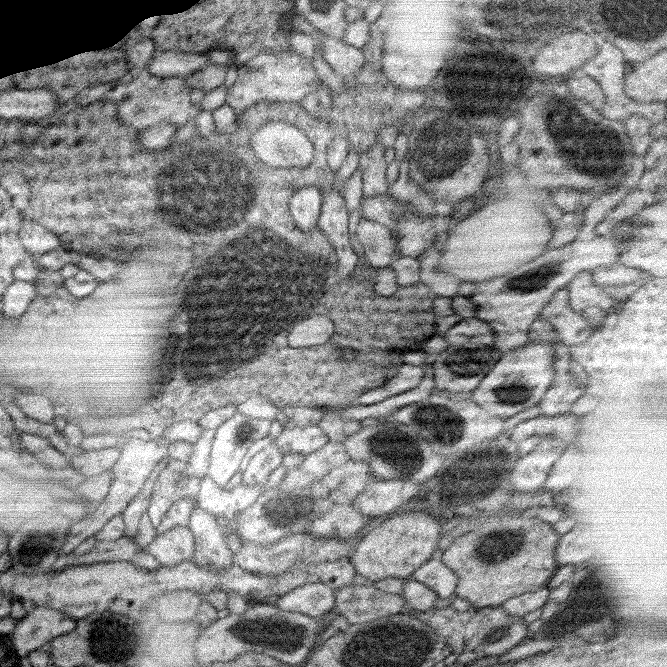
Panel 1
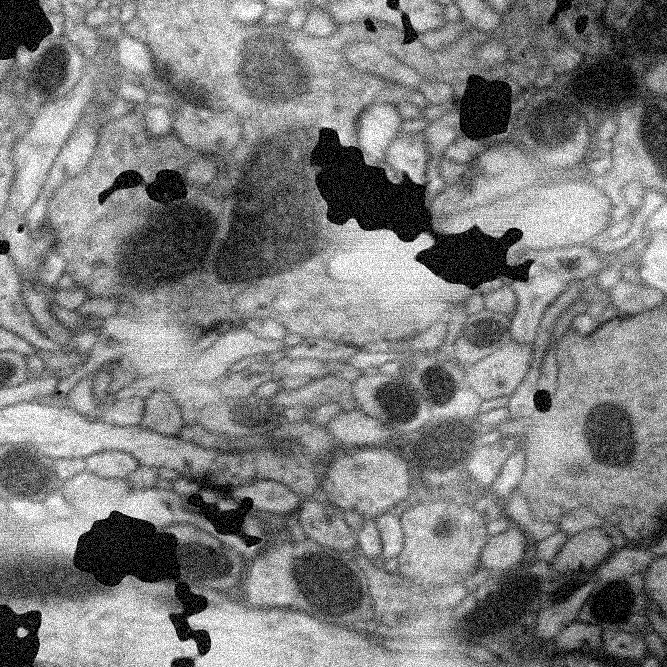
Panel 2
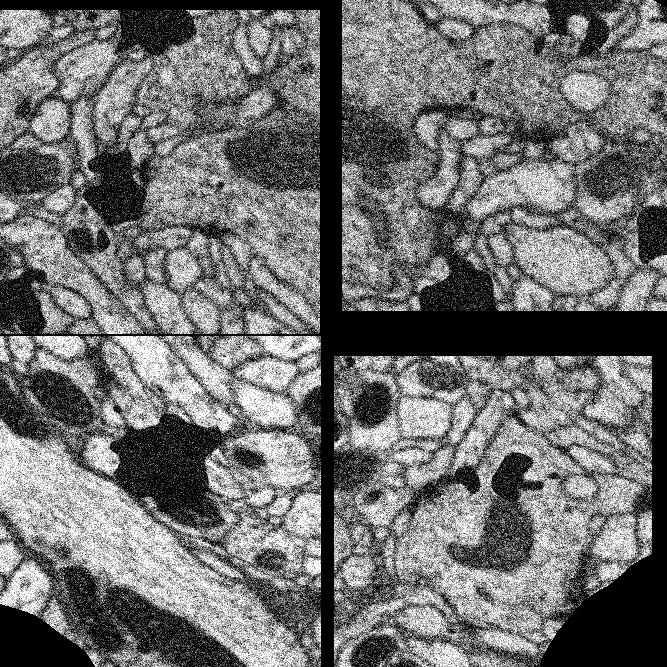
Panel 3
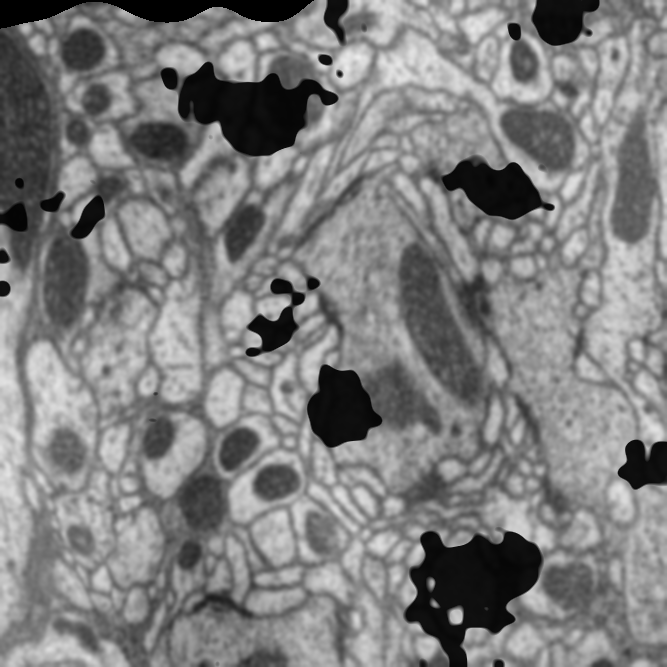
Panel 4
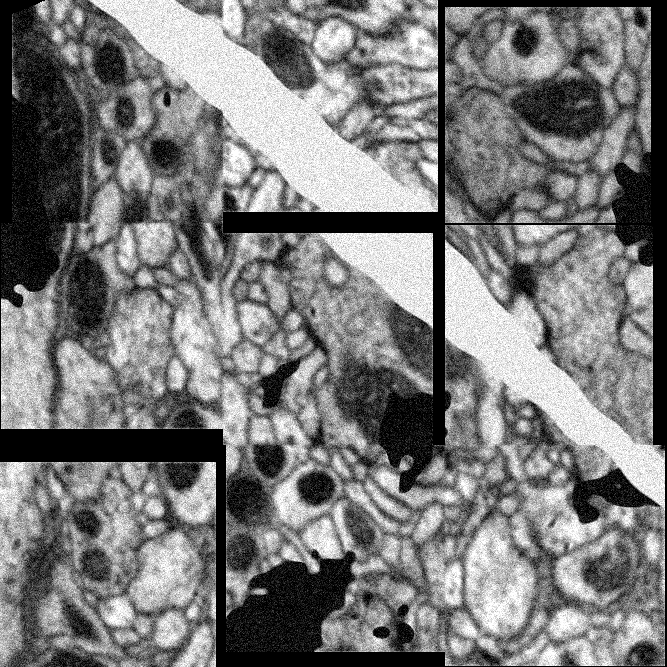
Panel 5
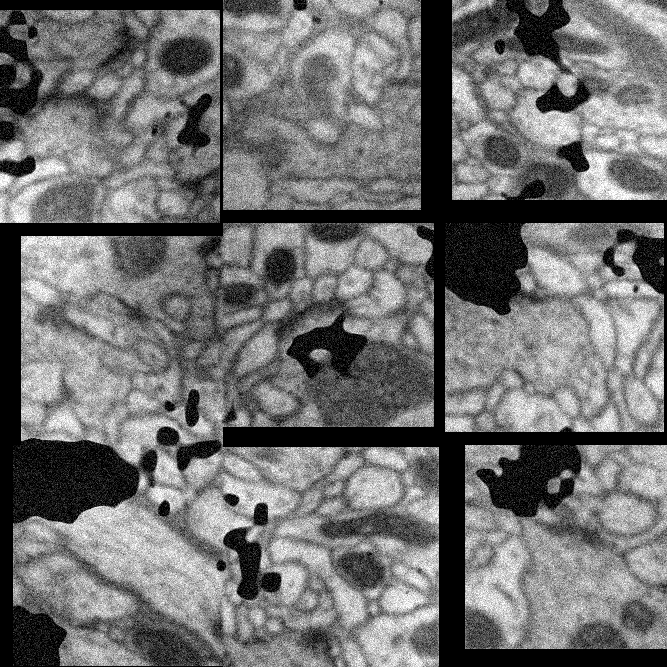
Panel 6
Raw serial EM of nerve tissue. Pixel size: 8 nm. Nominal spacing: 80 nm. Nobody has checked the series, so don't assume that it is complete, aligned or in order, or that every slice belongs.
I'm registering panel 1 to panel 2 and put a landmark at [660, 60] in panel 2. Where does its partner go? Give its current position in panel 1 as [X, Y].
[535, 37]

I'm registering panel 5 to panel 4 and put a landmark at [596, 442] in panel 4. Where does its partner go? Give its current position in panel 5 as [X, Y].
[642, 414]

